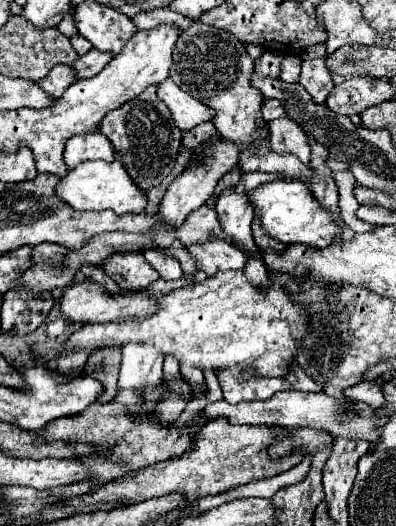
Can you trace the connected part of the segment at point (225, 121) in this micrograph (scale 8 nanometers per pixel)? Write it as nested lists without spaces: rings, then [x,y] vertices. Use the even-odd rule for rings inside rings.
[[[197,20],[181,32],[173,52],[173,66],[169,76],[179,84],[179,88],[183,88],[183,92],[189,92],[193,98],[215,110],[211,122],[219,130],[221,138],[241,146],[237,166],[243,172],[269,172],[279,174],[285,180],[311,184],[315,180],[315,170],[311,164],[301,162],[295,154],[281,154],[271,150],[269,138],[255,142],[255,134],[259,128],[265,128],[265,122],[261,118],[263,94],[257,88],[251,88],[251,72],[253,60],[245,52],[245,46],[235,40],[235,36]]]

